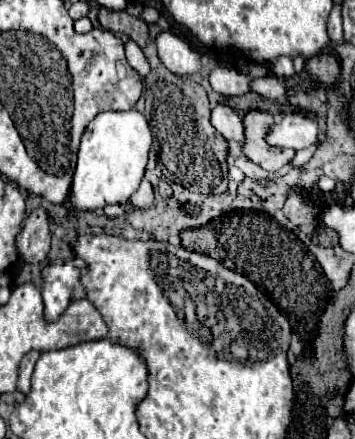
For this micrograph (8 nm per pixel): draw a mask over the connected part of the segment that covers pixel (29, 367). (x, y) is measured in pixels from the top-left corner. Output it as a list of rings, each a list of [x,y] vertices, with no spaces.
[[[30,351],[28,355],[24,355],[24,359],[20,361],[20,369],[18,369],[18,389],[26,395],[30,391],[30,377],[32,377],[32,371],[34,371],[34,363],[36,359],[40,357],[38,351]]]

